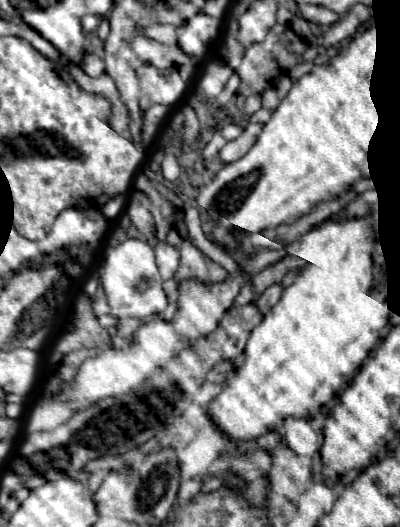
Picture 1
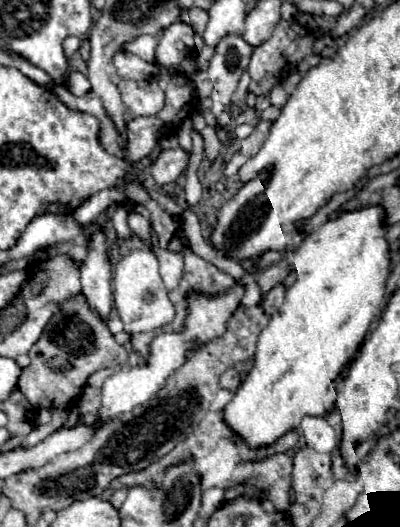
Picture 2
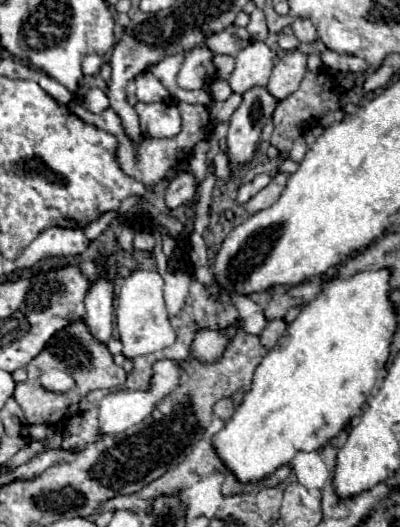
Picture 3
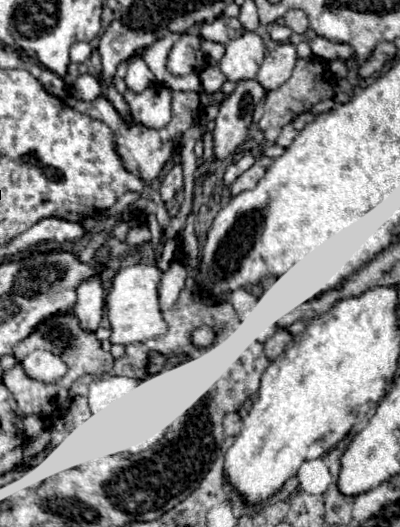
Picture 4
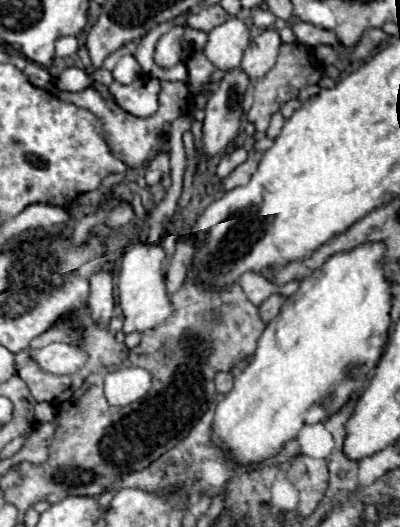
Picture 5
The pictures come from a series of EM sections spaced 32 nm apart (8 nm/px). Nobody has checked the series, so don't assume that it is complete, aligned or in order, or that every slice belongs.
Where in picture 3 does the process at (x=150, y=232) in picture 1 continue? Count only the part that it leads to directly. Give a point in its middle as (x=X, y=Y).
(x=144, y=240)

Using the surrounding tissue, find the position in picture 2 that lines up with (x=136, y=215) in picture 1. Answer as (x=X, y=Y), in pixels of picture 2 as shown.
(x=138, y=228)

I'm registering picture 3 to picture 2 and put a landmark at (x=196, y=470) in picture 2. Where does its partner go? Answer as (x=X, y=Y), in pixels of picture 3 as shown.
(x=185, y=495)

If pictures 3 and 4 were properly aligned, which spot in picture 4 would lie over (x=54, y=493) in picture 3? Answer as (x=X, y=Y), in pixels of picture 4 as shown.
(x=59, y=500)

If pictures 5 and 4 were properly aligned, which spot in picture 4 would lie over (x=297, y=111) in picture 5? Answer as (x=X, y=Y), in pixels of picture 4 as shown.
(x=310, y=125)

